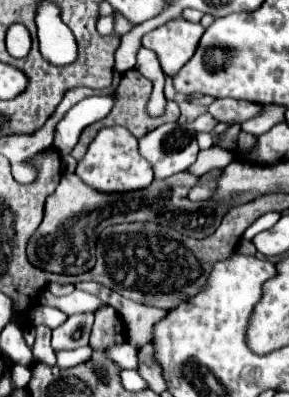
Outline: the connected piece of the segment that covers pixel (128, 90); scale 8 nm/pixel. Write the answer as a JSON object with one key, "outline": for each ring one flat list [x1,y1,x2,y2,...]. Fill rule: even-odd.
{"outline":[[129,69,127,73,123,73,123,79,121,79,121,83,119,83,119,87,117,87,117,91,115,91,115,105,113,105,111,113,109,113,105,119,101,119,101,121,97,121,97,123,93,123,93,125,89,125,89,127,83,129,83,133,81,133,81,137,79,137,79,143,75,145,75,149,71,151,71,155,73,155,73,157,83,157,83,155,87,153,89,143,93,141,93,137,95,137,95,135,99,133,99,129,103,129,103,127,111,127,111,125,117,125,117,123,127,123,127,127,131,129,131,133,139,139,143,137,143,135,147,135,149,131,153,131,155,127,163,125,163,123,175,123,175,121,179,119,179,107,177,107,173,101,167,103,167,111,165,111,165,115,159,117,159,119,153,119,153,117,149,117,149,115,145,113,145,105,147,105,147,101,149,101,151,89,153,89,151,81,145,79,137,69]]}

